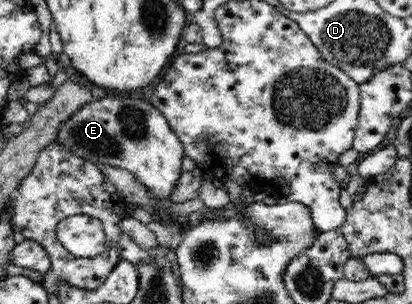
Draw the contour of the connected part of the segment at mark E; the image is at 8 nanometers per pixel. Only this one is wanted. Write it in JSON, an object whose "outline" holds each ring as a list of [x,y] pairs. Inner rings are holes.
{"outline":[[[135,95],[96,96],[92,103],[84,105],[69,118],[60,125],[60,131],[55,139],[56,143],[61,143],[70,150],[70,153],[86,158],[86,161],[92,161],[97,166],[112,165],[126,169],[138,178],[151,197],[155,197],[155,201],[170,201],[170,195],[182,173],[185,149],[176,133],[170,128],[168,121],[162,116],[162,112],[156,110],[150,101],[136,99]]]}

